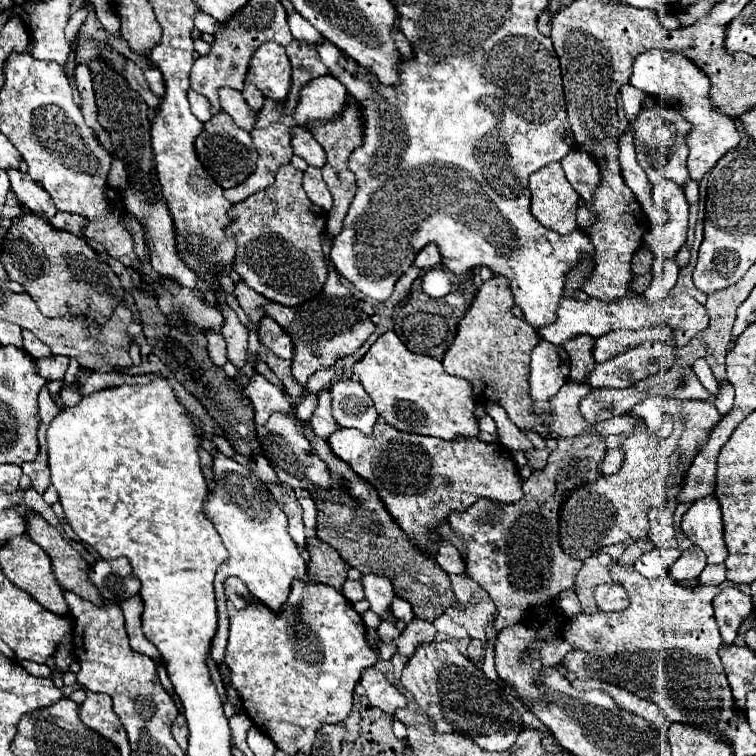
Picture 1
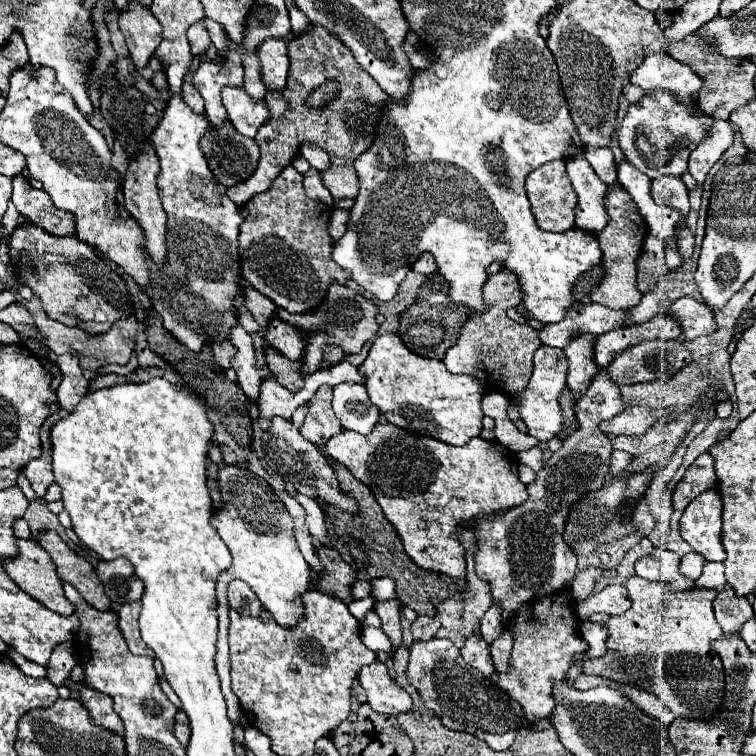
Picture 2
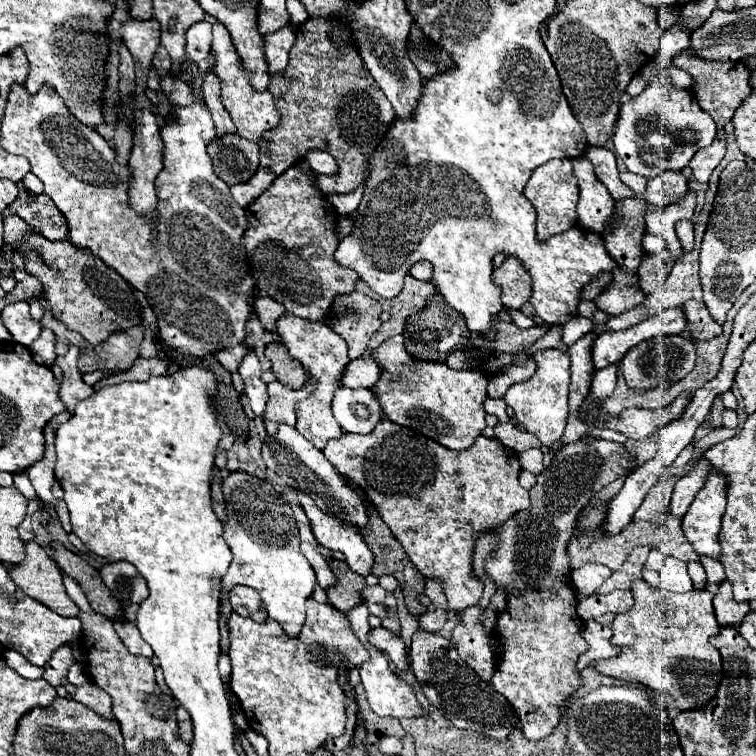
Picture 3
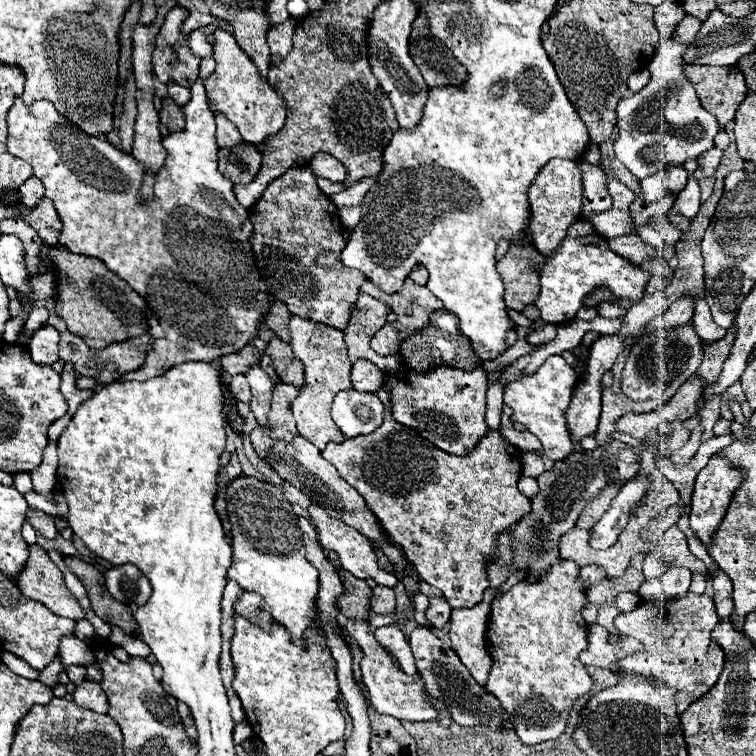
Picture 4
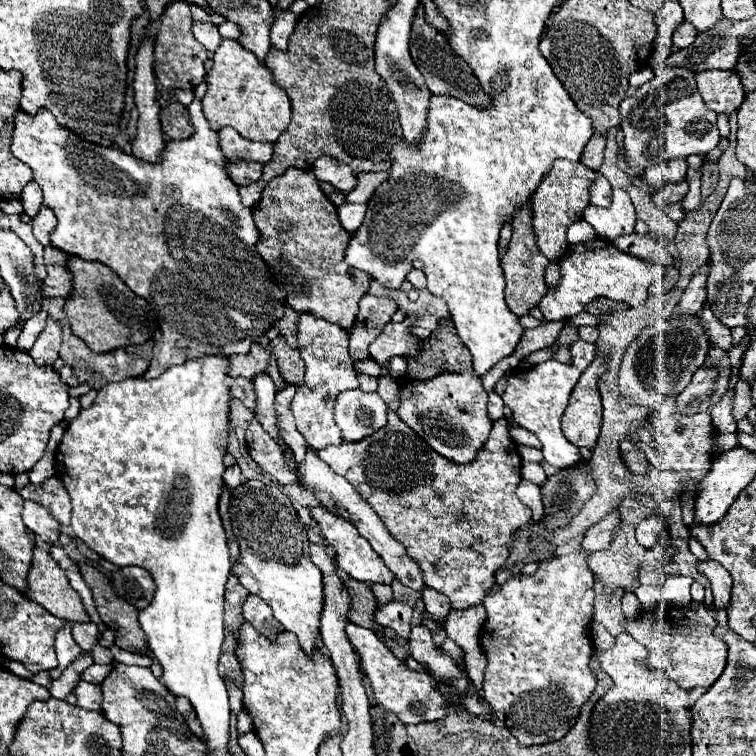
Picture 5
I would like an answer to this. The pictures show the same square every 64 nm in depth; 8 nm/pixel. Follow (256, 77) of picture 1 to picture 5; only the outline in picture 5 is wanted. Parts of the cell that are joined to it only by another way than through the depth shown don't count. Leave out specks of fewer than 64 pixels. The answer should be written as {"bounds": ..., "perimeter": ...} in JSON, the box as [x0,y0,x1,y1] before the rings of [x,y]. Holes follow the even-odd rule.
{"bounds":[270,10,296,52],"perimeter":[[[276,10],[276,20],[270,30],[270,42],[276,50],[282,50],[282,52],[288,50],[288,38],[290,38],[294,26],[296,26],[296,16],[290,10],[286,10],[286,12]]]}

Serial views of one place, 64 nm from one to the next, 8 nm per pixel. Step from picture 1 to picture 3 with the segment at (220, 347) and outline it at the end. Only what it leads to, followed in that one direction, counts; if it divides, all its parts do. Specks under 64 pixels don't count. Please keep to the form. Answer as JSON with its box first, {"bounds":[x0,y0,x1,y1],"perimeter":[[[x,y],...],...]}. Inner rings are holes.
{"bounds":[216,346,246,372],"perimeter":[[[236,346],[236,348],[226,348],[226,350],[220,350],[216,352],[216,360],[228,370],[228,372],[236,372],[238,368],[238,362],[240,362],[240,356],[246,354],[246,348],[244,346]]]}

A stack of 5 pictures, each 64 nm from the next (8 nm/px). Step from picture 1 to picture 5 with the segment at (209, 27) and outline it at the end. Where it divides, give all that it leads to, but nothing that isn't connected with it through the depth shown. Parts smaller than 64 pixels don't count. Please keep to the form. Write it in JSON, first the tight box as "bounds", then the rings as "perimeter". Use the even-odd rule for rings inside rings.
{"bounds":[202,38,292,142],"perimeter":[[[222,38],[212,60],[214,68],[206,74],[204,82],[208,84],[208,90],[202,100],[204,114],[212,128],[220,130],[222,126],[232,126],[246,140],[276,142],[280,132],[286,130],[292,112],[286,92],[274,84],[270,70],[232,38]]]}

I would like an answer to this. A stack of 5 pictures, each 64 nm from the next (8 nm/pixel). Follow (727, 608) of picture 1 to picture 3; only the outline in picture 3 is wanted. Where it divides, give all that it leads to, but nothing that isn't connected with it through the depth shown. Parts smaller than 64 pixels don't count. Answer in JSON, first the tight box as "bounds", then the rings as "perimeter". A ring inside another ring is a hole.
{"bounds":[714,582,750,628],"perimeter":[[[722,582],[718,594],[714,596],[714,610],[716,610],[716,620],[722,628],[736,628],[750,612],[750,606],[738,604],[732,598],[732,586],[728,582]]]}

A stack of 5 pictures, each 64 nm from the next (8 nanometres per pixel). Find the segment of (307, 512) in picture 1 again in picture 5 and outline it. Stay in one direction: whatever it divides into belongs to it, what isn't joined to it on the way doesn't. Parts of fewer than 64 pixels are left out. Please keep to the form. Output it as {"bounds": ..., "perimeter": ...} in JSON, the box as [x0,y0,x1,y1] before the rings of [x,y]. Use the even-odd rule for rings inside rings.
{"bounds":[310,506,396,584],"perimeter":[[[323,506],[310,508],[310,514],[312,514],[312,518],[318,522],[326,544],[336,550],[338,566],[340,566],[348,576],[352,576],[352,578],[356,578],[356,580],[370,580],[370,582],[374,582],[374,584],[392,584],[392,580],[394,580],[396,576],[384,566],[382,558],[372,550],[370,542],[368,542],[364,536],[360,536],[358,530],[356,530],[350,522],[346,522],[344,518],[334,516],[334,514],[330,514],[330,511],[324,510]]]}

